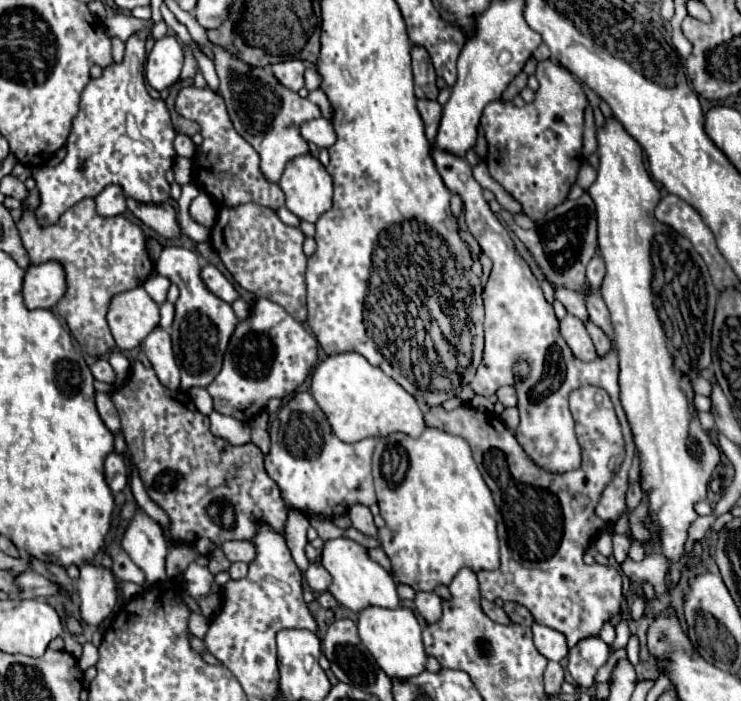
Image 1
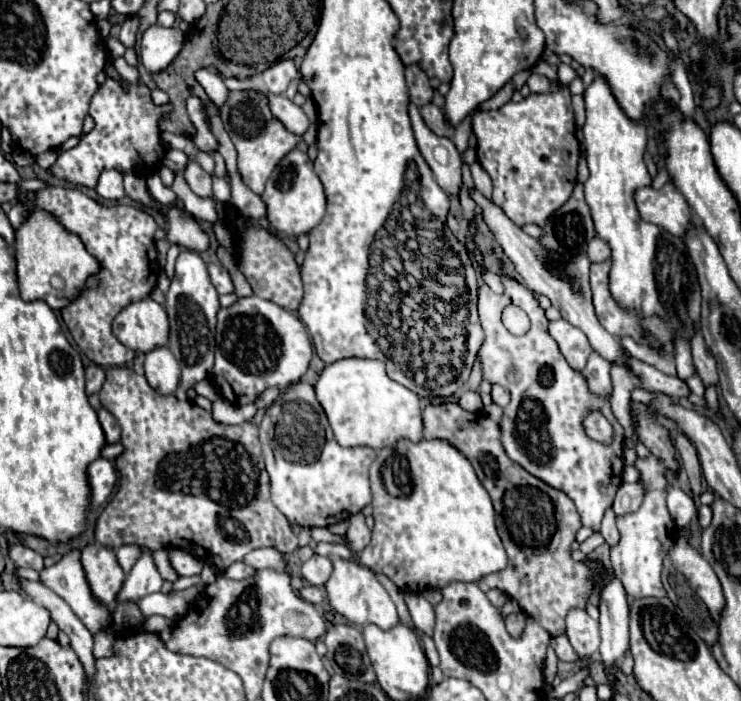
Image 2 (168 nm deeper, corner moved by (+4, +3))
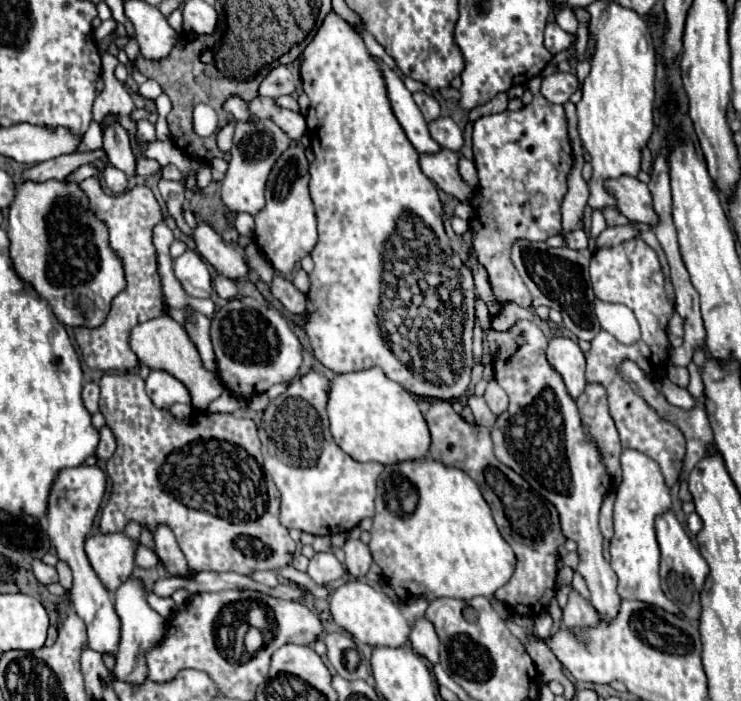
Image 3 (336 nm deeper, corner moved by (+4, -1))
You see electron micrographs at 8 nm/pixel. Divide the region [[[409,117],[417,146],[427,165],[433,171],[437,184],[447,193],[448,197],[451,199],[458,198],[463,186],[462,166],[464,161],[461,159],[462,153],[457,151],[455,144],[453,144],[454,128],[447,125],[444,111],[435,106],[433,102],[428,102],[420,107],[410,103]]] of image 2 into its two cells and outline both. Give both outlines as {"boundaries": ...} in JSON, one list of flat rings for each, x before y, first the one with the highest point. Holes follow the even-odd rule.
{"boundaries":[[[428,102,419,107,420,116,423,117,424,124,434,132,436,136,445,136,452,138,454,136,454,128,447,125,445,121,444,111,435,106,433,102]],[[413,103,409,105,409,117,413,127,415,141,427,165,433,171,436,182,451,199,459,196,463,186,461,159,462,153,457,151,452,138,436,136,424,124,420,116,419,107]]]}

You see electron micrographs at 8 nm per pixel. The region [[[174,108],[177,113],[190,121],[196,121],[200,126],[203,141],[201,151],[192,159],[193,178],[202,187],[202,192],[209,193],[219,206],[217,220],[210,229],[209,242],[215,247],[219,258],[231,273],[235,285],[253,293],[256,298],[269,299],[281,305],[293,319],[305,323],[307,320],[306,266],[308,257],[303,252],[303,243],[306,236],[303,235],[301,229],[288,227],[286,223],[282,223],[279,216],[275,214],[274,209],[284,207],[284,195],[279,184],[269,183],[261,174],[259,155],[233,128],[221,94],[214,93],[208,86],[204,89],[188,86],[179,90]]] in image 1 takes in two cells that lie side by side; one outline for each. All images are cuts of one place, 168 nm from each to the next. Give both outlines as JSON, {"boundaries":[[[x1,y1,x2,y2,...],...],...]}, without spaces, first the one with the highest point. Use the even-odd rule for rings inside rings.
{"boundaries":[[[188,86,179,90,174,108,177,113,190,121,196,121,200,126,203,141,201,151,192,159,193,178,202,187,202,192,213,197,219,208,238,207,248,202,273,210,284,207,283,191,279,184,269,183,261,174,259,155,233,128,221,94,214,93,208,86,204,89]],[[242,203,238,207,219,208,215,225,210,229,210,240,219,258,227,267,235,285,241,286,256,298,265,298,281,305,293,319,305,323,307,320,306,266,308,257,303,252,306,236,301,229,288,227,279,220,273,209,257,203]]]}

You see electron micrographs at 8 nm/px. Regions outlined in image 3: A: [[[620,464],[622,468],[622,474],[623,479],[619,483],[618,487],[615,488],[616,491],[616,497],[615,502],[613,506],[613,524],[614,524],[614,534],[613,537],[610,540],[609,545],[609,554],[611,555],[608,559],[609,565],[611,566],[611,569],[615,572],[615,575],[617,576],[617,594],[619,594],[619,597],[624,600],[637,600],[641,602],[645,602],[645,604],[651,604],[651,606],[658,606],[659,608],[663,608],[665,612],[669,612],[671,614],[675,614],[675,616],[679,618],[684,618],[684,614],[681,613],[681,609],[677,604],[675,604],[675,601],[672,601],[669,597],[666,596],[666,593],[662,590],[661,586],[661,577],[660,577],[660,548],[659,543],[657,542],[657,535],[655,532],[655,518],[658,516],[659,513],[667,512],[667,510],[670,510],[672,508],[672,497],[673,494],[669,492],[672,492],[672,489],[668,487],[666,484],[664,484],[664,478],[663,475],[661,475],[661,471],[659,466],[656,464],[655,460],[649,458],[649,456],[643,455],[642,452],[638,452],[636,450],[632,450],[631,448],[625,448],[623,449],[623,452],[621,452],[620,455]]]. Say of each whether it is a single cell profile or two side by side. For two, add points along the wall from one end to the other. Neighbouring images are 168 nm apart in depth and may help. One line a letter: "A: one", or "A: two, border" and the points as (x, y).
A: one

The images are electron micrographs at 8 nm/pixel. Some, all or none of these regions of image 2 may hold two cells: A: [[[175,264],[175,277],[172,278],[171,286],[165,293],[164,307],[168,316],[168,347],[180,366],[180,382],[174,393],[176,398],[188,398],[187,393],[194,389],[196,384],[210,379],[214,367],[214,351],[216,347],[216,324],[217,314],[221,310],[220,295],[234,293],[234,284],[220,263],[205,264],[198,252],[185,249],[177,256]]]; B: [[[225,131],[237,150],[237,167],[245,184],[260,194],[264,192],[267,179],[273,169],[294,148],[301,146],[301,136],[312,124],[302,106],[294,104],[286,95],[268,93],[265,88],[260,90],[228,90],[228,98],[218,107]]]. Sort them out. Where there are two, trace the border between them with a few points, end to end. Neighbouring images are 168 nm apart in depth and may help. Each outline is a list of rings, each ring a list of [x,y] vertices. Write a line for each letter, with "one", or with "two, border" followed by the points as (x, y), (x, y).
A: two, border (207, 264), (206, 270), (209, 280), (220, 294)
B: two, border (267, 92), (270, 111), (289, 131), (300, 137)

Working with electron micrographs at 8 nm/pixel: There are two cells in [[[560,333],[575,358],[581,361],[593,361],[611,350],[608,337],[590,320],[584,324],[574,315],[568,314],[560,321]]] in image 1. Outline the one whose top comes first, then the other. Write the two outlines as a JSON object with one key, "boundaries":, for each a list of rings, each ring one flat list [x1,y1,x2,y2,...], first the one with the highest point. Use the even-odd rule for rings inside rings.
{"boundaries":[[[568,314,560,321,560,333,575,358,588,362,597,359,597,352,589,333,586,331,586,324,577,319,574,315]],[[589,320,589,322,586,323,586,331,589,333,589,336,591,336,598,357,607,355,609,350,611,350,611,342,609,342,608,337,603,333,603,330,596,327,596,325]]]}

